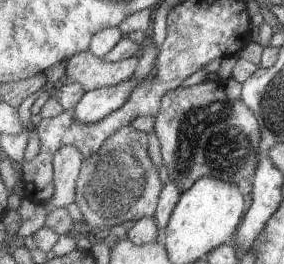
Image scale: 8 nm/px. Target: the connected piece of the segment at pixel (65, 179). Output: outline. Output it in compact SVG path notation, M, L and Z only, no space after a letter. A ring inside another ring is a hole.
M66 145L56 153L56 195L50 203L50 211L64 209L68 203L76 203L76 181L84 163L84 153L78 147Z

